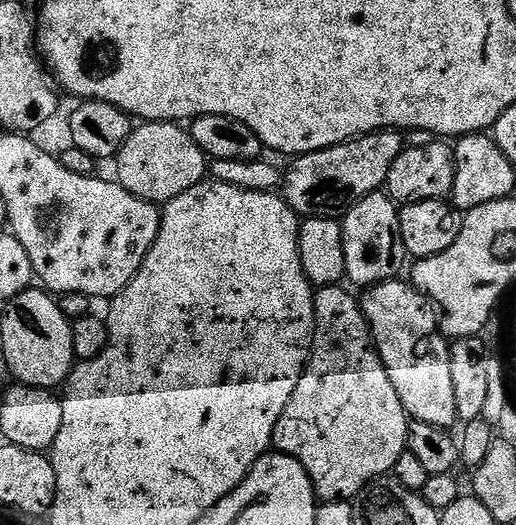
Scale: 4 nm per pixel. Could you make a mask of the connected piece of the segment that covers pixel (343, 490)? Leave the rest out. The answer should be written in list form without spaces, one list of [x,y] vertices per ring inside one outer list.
[[[345,286],[320,287],[314,292],[314,312],[316,313],[316,325],[314,326],[314,349],[310,353],[310,360],[306,362],[306,372],[300,377],[296,385],[296,393],[292,393],[292,401],[284,409],[280,421],[274,430],[273,446],[283,455],[291,455],[304,469],[309,473],[310,480],[314,483],[314,494],[319,500],[331,503],[337,499],[353,501],[357,499],[358,494],[364,490],[373,479],[380,479],[389,476],[393,472],[396,461],[400,461],[406,449],[408,441],[408,429],[411,420],[406,414],[404,405],[400,405],[400,397],[396,397],[396,388],[392,386],[392,377],[384,369],[382,359],[374,347],[374,339],[370,336],[370,326],[364,317],[360,306],[360,299],[353,290],[345,291]]]

